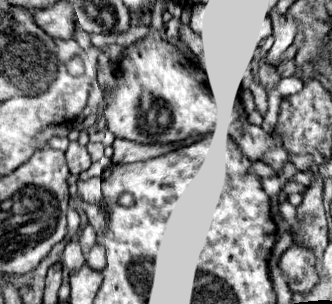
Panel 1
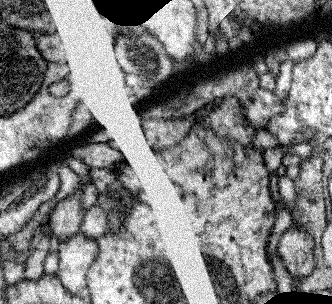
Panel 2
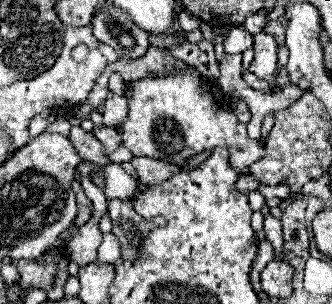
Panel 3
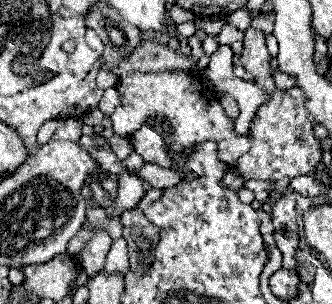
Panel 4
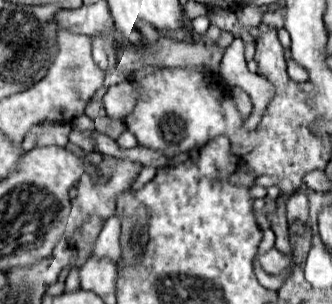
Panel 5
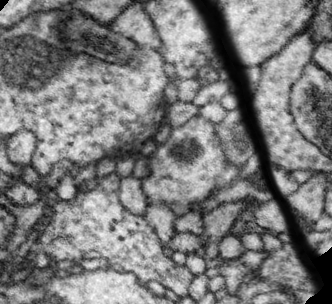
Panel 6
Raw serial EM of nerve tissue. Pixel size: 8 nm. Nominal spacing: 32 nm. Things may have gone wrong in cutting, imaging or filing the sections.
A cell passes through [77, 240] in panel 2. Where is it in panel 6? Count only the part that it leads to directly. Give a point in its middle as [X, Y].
[108, 3]

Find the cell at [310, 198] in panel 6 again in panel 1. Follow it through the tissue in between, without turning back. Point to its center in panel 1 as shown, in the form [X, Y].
[55, 21]

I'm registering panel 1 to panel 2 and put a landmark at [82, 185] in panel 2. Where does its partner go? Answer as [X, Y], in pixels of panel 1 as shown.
[82, 226]

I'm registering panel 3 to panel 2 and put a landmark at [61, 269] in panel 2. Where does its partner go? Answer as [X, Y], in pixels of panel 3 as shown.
[82, 287]

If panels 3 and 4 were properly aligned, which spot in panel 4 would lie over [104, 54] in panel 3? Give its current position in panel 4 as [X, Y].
[94, 47]

